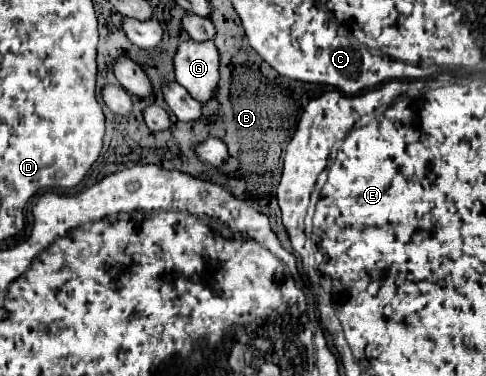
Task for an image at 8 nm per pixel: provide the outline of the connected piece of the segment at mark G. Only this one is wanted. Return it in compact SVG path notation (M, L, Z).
M214 41L180 43L174 57L176 81L200 103L208 103L220 81L220 53Z

